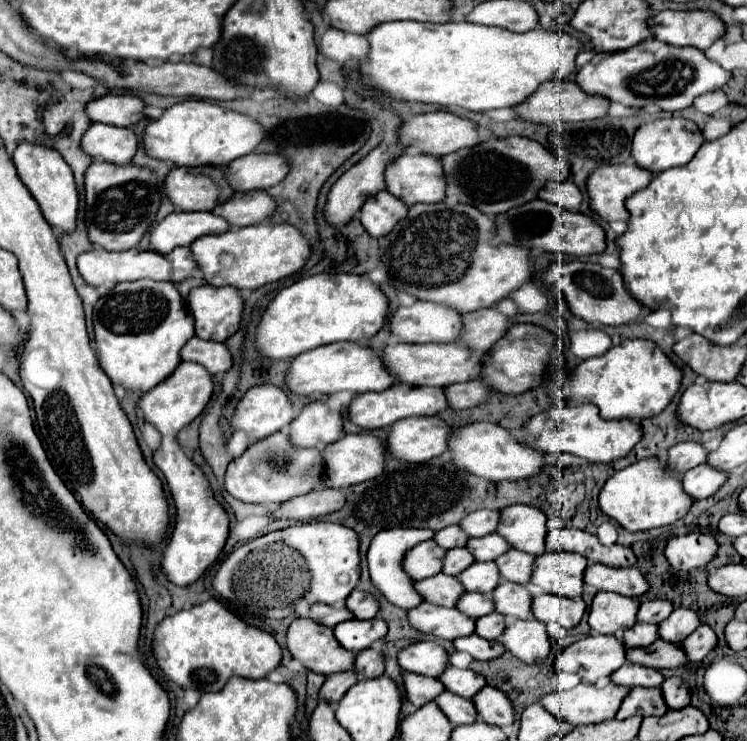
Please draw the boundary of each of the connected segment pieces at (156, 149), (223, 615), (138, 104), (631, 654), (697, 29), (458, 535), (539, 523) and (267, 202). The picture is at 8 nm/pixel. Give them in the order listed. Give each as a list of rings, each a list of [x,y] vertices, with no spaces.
[[[201,99],[181,101],[165,109],[165,113],[157,121],[151,121],[147,125],[143,135],[145,149],[151,157],[185,167],[197,167],[205,163],[229,165],[233,159],[253,153],[261,139],[263,127],[253,117],[231,109],[223,109],[217,103]]]
[[[217,599],[165,617],[155,631],[153,653],[171,681],[183,689],[193,687],[203,693],[221,691],[233,675],[247,679],[267,677],[283,657],[283,649],[271,633],[245,623]]]
[[[105,95],[89,103],[87,107],[93,123],[109,123],[117,127],[129,127],[145,119],[145,101],[137,95]]]
[[[657,639],[649,647],[629,649],[627,661],[637,663],[637,665],[645,665],[645,667],[653,667],[653,669],[685,667],[689,663],[681,643],[671,643],[671,641],[665,641],[665,639]]]
[[[661,11],[651,19],[655,37],[679,47],[711,47],[725,35],[725,23],[711,11]]]
[[[451,525],[437,531],[433,539],[445,549],[453,549],[453,547],[465,547],[469,541],[469,535],[465,535],[465,531],[459,525]]]
[[[511,505],[501,511],[501,527],[497,533],[503,535],[513,549],[541,555],[545,553],[547,517],[543,511],[529,505]]]
[[[241,191],[229,203],[217,205],[213,209],[215,215],[229,219],[233,227],[247,227],[267,221],[275,215],[277,205],[275,199],[267,191]]]

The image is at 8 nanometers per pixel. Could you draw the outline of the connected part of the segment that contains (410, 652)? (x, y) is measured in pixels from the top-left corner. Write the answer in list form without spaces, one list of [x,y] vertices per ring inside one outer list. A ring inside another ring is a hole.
[[[433,641],[413,643],[407,649],[403,649],[397,655],[397,659],[405,671],[427,675],[427,677],[439,677],[449,665],[447,651]],[[419,669],[437,669],[437,671],[419,671]]]

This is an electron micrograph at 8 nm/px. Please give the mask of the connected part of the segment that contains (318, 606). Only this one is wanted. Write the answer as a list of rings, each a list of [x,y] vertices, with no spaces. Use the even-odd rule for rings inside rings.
[[[315,603],[311,605],[309,619],[325,625],[325,627],[335,627],[337,623],[353,619],[353,613],[345,605],[325,605],[325,603]]]

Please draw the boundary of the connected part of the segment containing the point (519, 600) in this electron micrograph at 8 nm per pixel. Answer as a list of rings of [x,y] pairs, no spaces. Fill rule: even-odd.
[[[501,581],[493,591],[495,609],[513,619],[531,619],[531,593],[525,585],[513,581]]]

